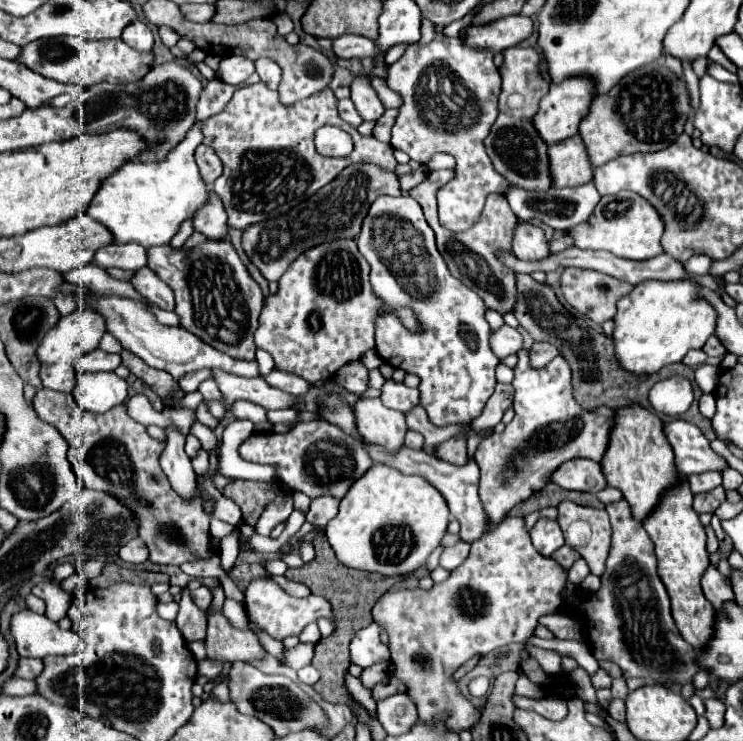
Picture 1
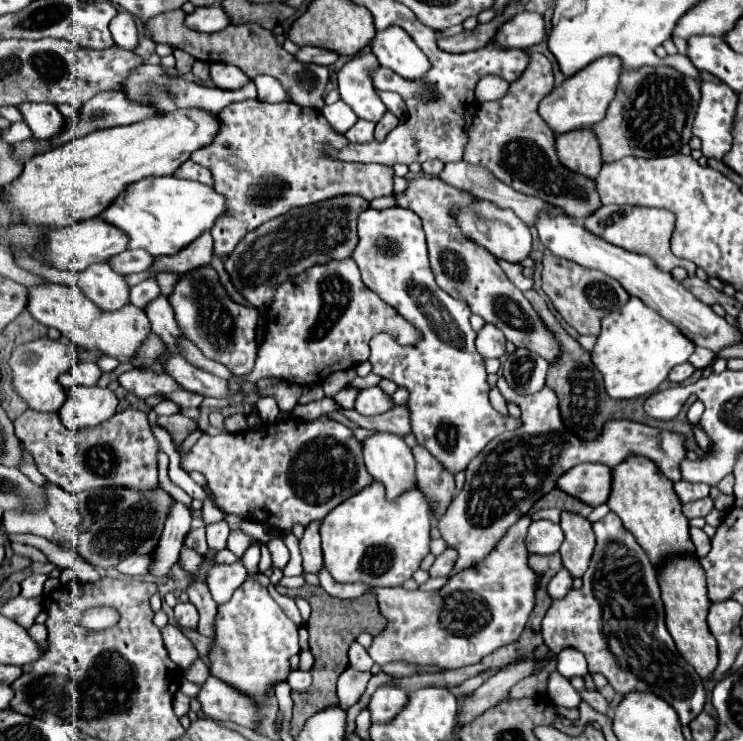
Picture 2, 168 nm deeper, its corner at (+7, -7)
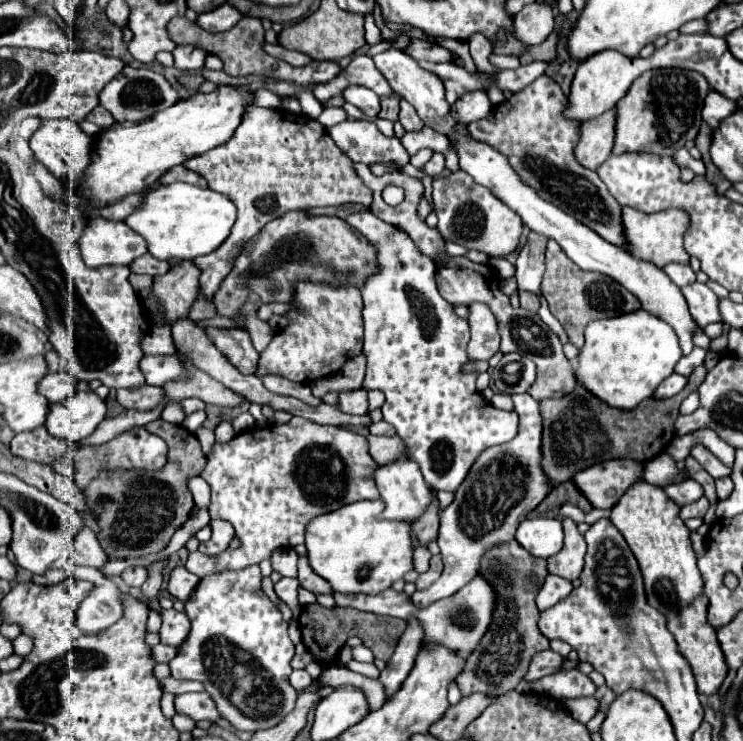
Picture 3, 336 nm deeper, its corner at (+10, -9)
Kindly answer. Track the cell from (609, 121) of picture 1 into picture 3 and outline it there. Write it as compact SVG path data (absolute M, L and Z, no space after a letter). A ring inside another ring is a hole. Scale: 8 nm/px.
M657 68L641 74L625 94L617 108L615 154L625 152L653 152L659 156L673 156L687 140L695 140L701 126L703 100L709 94L709 82L703 74L679 68Z

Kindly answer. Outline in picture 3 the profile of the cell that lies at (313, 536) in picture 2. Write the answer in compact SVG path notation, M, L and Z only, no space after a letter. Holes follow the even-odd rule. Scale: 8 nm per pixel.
M303 556L303 558L299 558L299 564L301 564L301 570L299 570L299 584L305 588L305 590L309 590L309 592L313 592L313 594L333 594L333 588L329 586L329 582L325 582L321 576L317 576L311 568L309 568L309 564L307 564L307 558Z

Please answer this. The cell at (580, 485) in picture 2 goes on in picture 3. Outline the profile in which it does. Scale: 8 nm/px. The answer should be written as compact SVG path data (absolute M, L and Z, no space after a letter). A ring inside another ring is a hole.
M617 458L577 472L573 482L595 508L613 508L633 484L643 480L643 472L641 462Z

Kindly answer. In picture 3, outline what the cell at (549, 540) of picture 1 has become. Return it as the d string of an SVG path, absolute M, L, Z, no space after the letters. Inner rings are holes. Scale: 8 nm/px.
M533 518L521 522L515 540L533 556L549 558L563 546L563 528L555 518Z

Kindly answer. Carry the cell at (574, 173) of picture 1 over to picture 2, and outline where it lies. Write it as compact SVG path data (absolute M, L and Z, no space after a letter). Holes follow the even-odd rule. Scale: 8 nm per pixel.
M590 128L566 132L556 138L556 154L560 164L564 164L570 172L588 176L594 180L602 168L598 140L594 138Z

